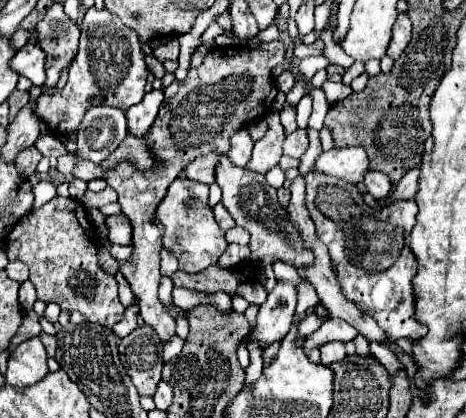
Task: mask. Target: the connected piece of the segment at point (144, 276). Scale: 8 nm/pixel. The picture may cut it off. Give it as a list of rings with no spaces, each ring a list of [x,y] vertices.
[[[281,39],[263,43],[259,49],[249,47],[215,47],[201,67],[191,69],[187,77],[179,83],[179,93],[159,109],[155,123],[149,133],[145,133],[145,141],[149,141],[149,149],[157,153],[157,169],[153,173],[137,173],[129,161],[121,165],[121,169],[113,169],[105,181],[117,191],[119,205],[123,215],[131,221],[133,239],[131,239],[131,257],[119,263],[119,271],[129,281],[135,297],[141,305],[141,317],[149,323],[165,343],[175,333],[175,319],[165,311],[165,305],[157,297],[159,289],[159,251],[161,251],[161,227],[151,221],[155,207],[163,199],[169,183],[185,169],[189,161],[199,155],[217,151],[229,151],[231,135],[263,117],[271,111],[273,99],[277,95],[277,85],[273,81],[273,67],[285,61],[285,45]]]

